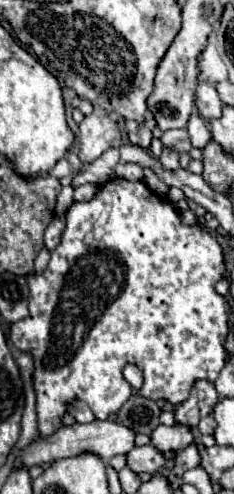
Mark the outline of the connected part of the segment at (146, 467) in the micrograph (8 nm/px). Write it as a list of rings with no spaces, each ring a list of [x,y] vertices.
[[[140,446],[140,452],[136,452],[136,448],[132,448],[128,454],[126,454],[126,466],[136,472],[136,474],[142,474],[142,472],[158,472],[164,464],[166,464],[166,458],[162,454],[158,454],[152,446]]]

